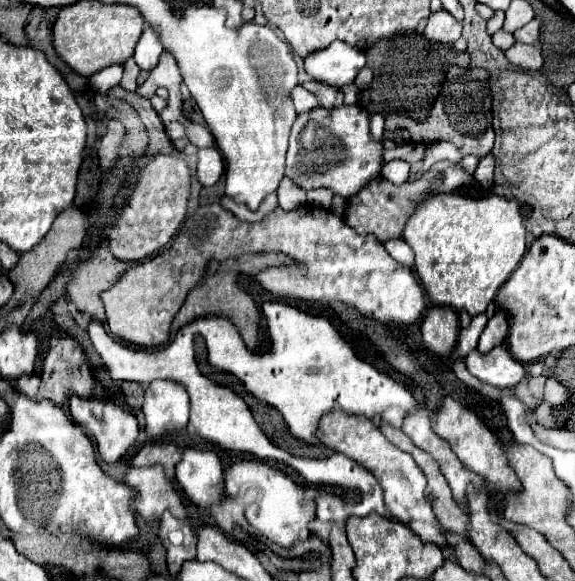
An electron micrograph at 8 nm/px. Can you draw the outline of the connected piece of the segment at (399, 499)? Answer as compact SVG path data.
M331 410L331 414L325 414L319 420L317 434L325 446L329 446L337 452L343 452L345 456L363 464L375 476L375 480L379 480L383 494L385 494L385 506L393 518L397 518L399 522L409 526L423 542L433 542L437 546L445 546L445 536L441 534L439 522L431 508L431 502L425 496L425 486L427 486L425 476L421 474L421 470L415 464L415 460L411 458L411 454L407 454L407 452L399 450L395 444L387 442L387 438L381 434L379 426L373 420L355 416L355 414L343 414L343 410Z

